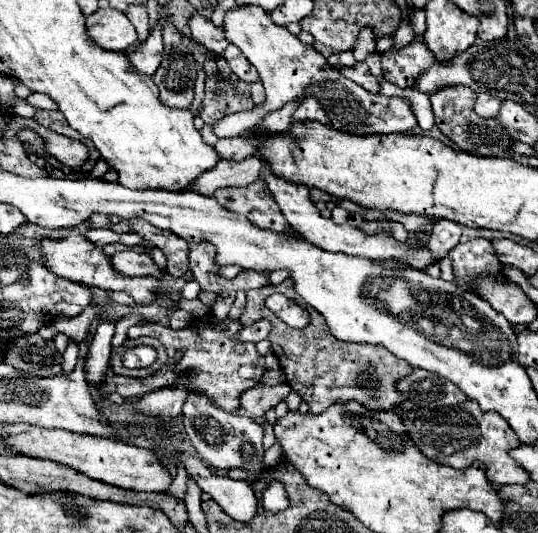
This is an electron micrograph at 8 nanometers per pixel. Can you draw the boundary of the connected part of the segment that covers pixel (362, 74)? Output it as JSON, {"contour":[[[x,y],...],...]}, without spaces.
{"contour":[[[357,62],[357,64],[355,64],[355,66],[351,66],[351,68],[341,66],[341,68],[339,68],[339,72],[341,72],[345,78],[353,80],[355,84],[363,86],[365,90],[369,90],[369,92],[373,92],[373,94],[379,90],[379,86],[377,86],[377,78],[369,72],[369,68],[367,68],[367,64],[365,64],[365,62]]]}

